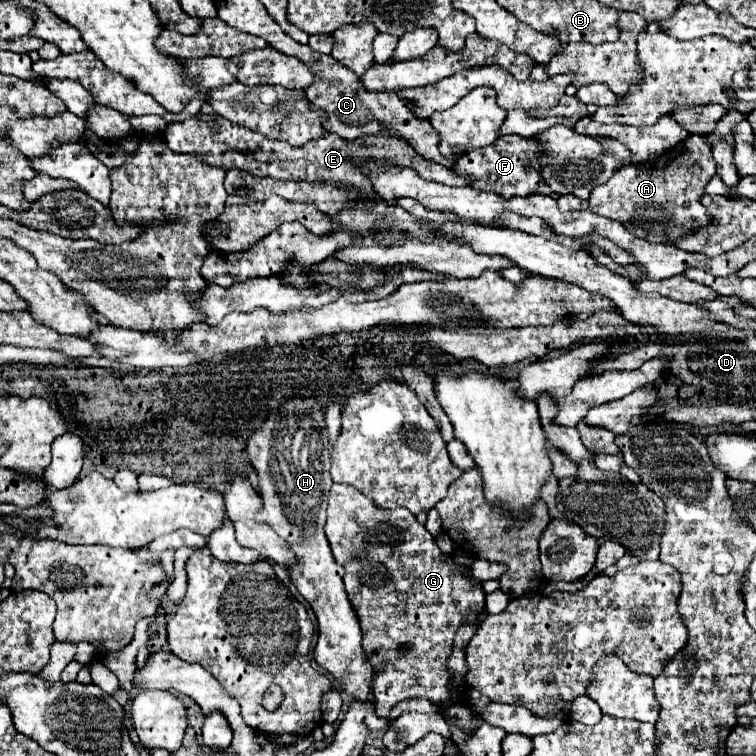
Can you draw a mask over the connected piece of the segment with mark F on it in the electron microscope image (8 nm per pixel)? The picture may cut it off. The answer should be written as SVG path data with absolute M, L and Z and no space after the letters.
M500 136L492 146L486 146L484 150L470 150L468 154L462 154L460 162L452 166L454 174L460 176L470 176L474 180L476 190L488 190L506 198L512 196L526 196L534 192L540 184L540 158L542 154L538 152L538 146L532 138L522 138L522 136Z

